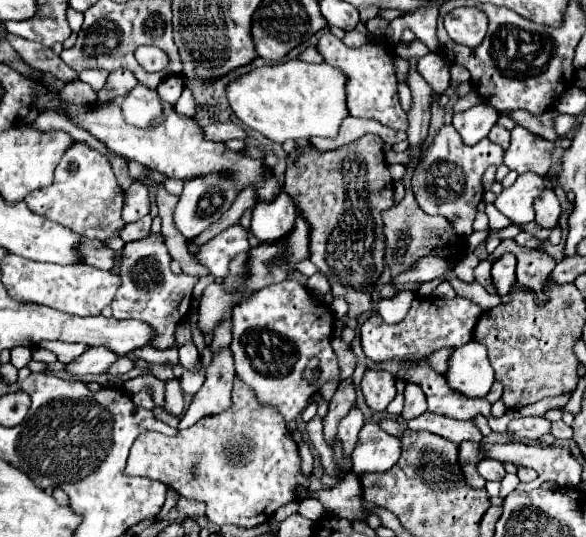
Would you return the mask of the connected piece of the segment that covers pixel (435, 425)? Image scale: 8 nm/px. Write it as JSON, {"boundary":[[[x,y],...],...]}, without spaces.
{"boundary":[[[425,411],[425,413],[421,413],[415,419],[397,417],[397,421],[399,423],[405,423],[411,431],[429,431],[429,433],[435,433],[435,435],[439,435],[443,439],[451,439],[453,443],[461,443],[461,441],[479,443],[483,439],[483,435],[475,427],[473,419],[459,421],[459,419],[451,419],[447,415]]]}

